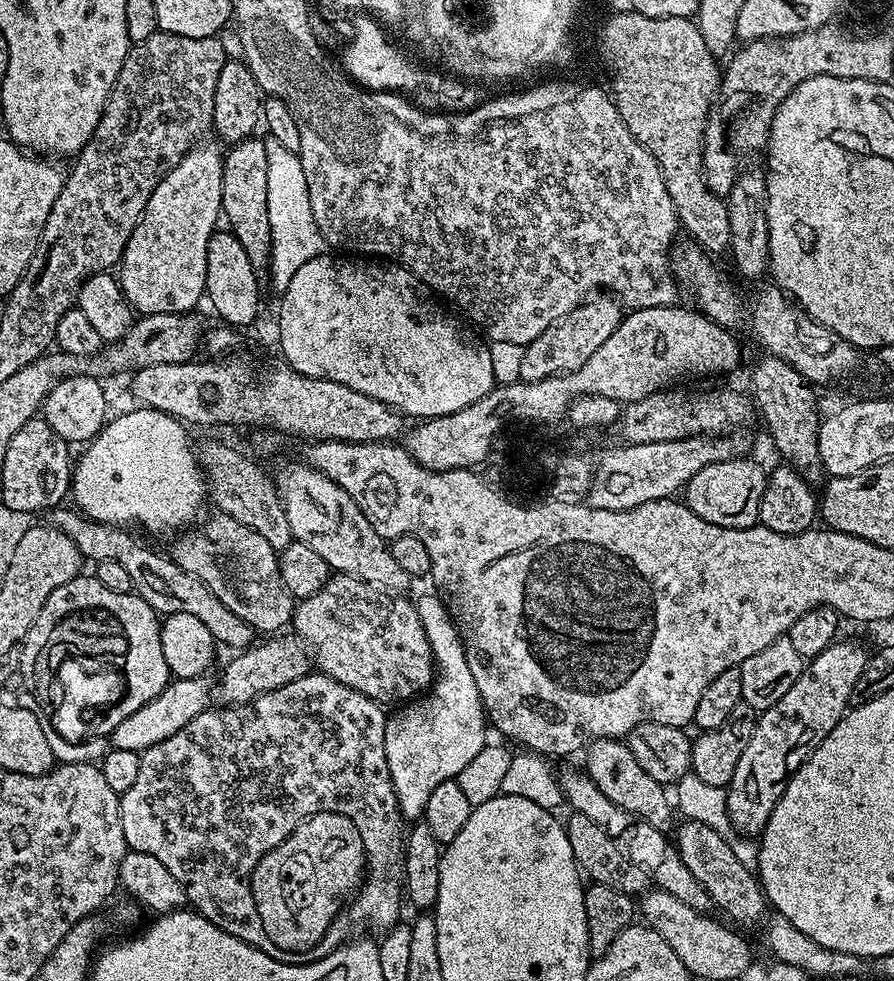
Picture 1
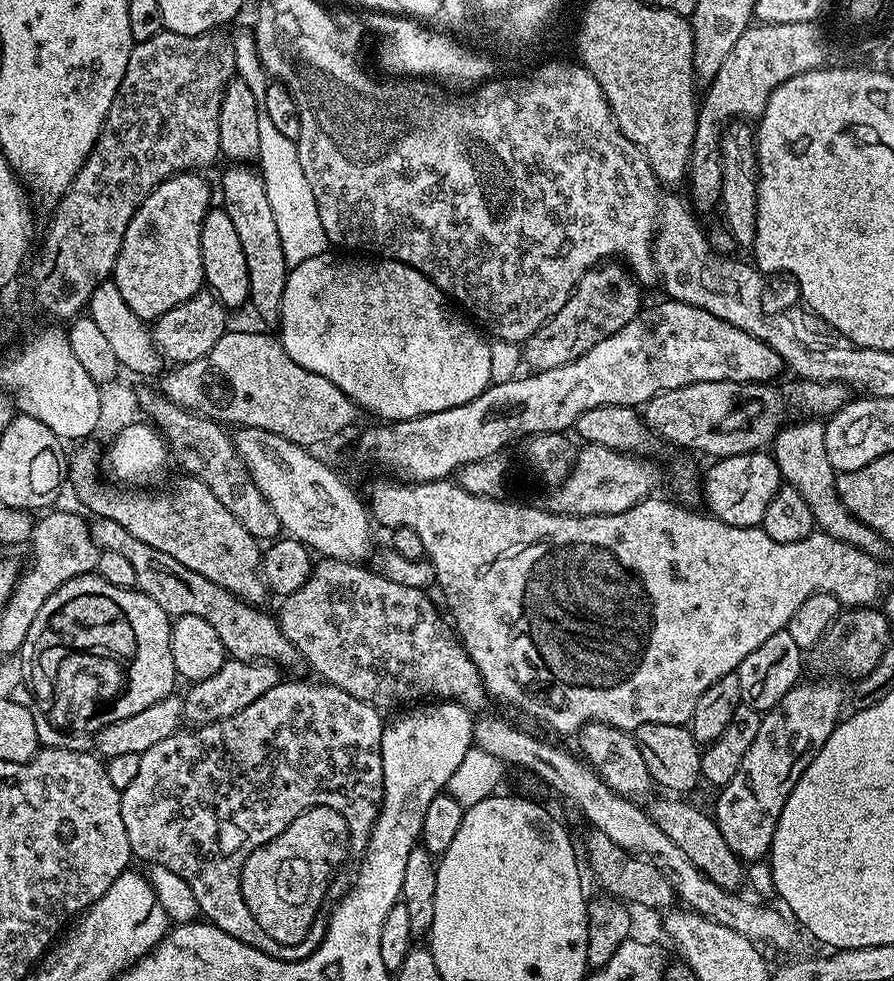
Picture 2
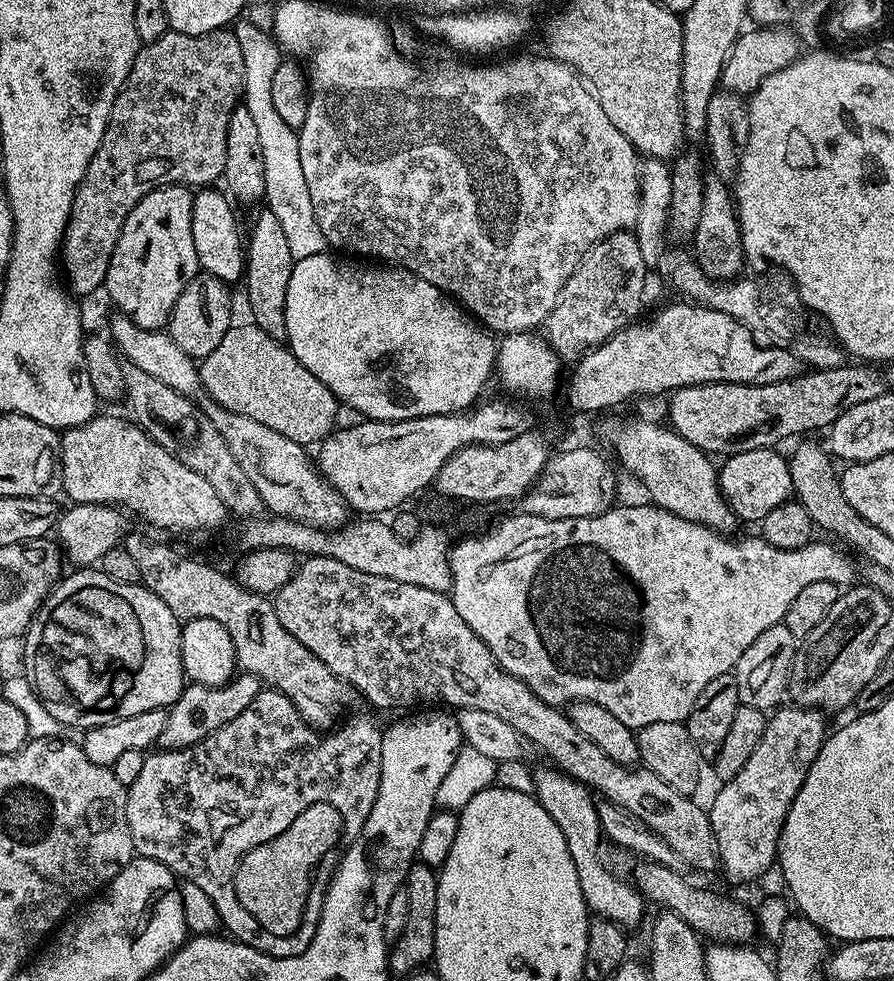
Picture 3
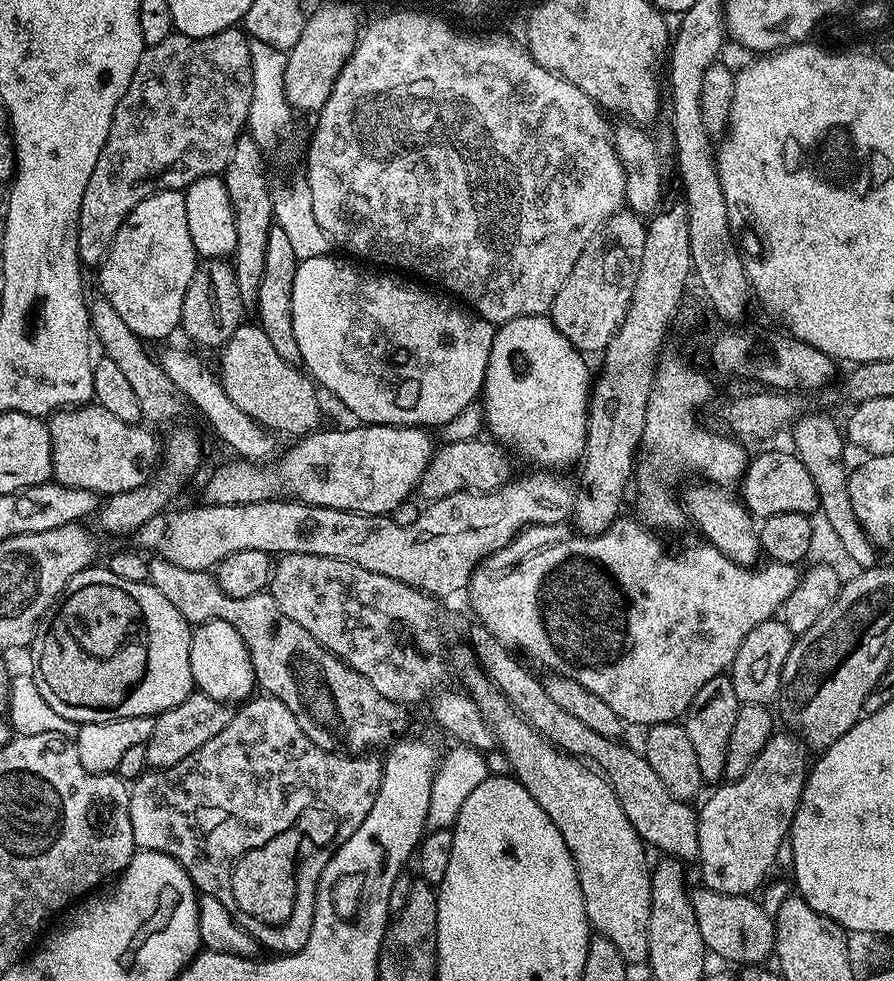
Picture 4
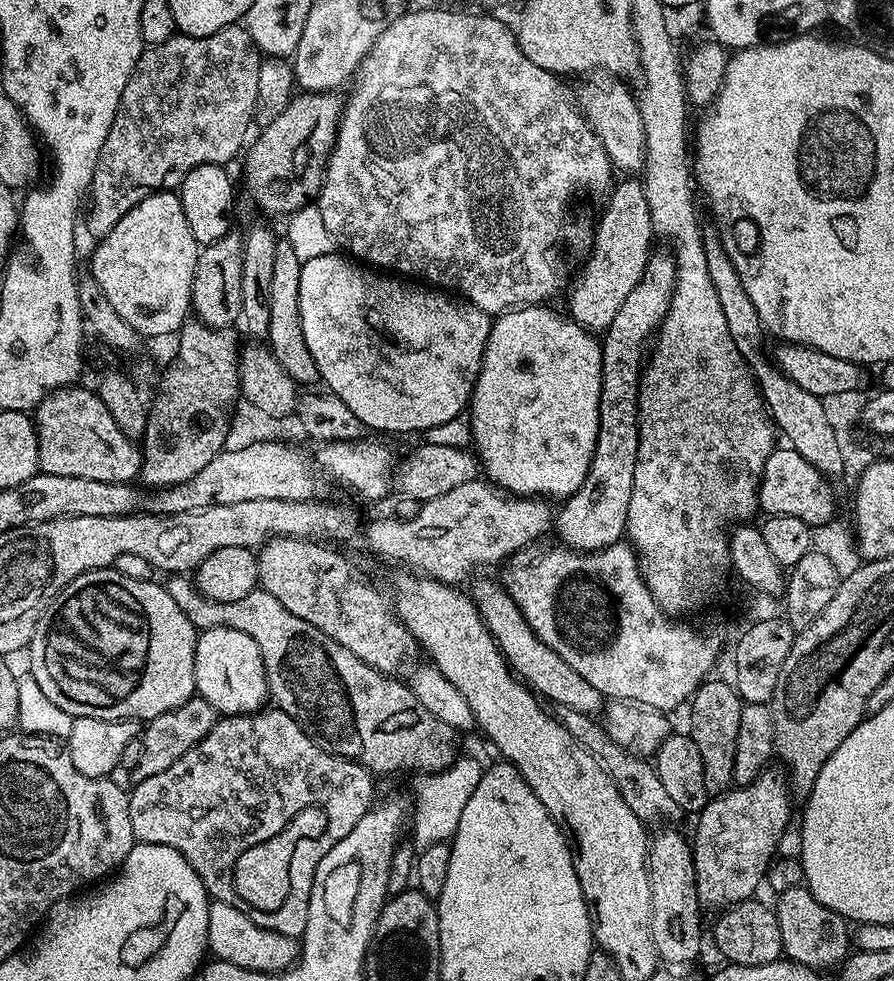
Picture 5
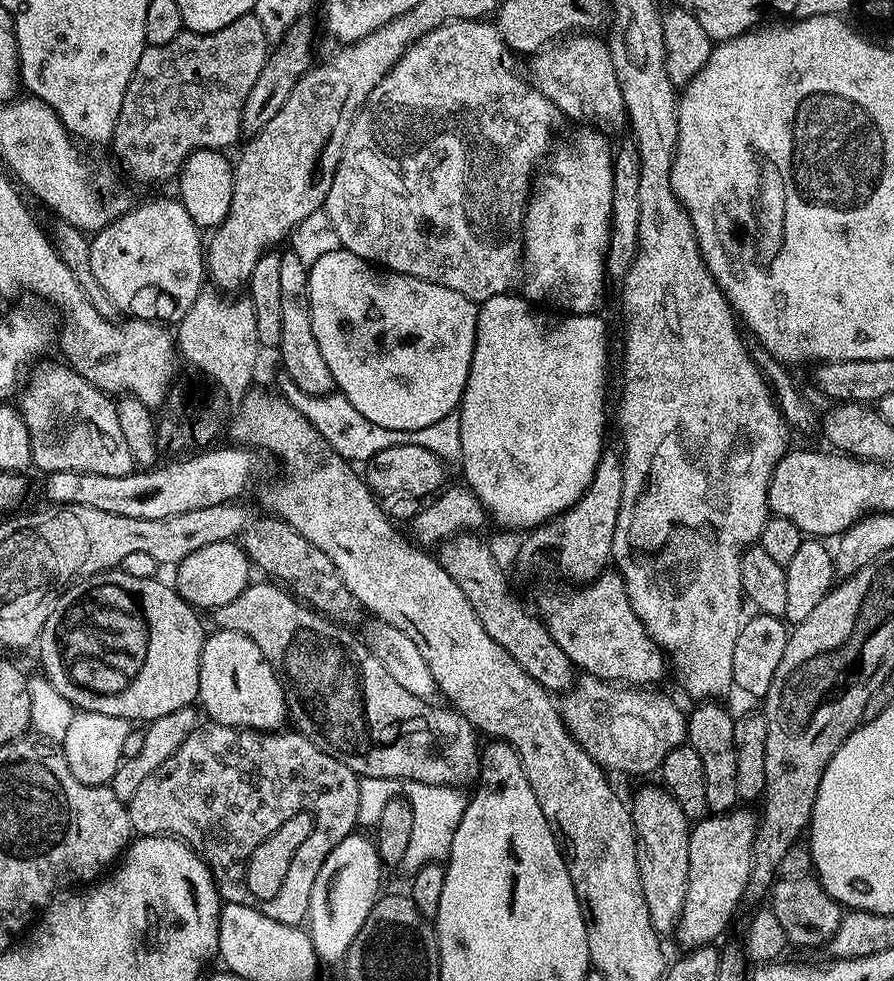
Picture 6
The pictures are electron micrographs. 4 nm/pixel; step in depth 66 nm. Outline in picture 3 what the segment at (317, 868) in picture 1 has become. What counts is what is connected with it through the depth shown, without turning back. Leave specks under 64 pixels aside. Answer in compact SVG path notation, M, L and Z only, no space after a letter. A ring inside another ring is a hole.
M315 804L302 810L302 814L298 814L298 818L294 818L294 822L290 822L290 826L286 826L286 830L282 830L282 834L270 838L270 842L262 842L262 846L254 846L254 850L250 850L241 858L236 871L238 902L242 902L242 906L246 906L246 910L250 910L250 914L256 919L258 926L270 930L270 934L293 936L303 922L304 907L307 904L308 892L313 888L316 868L329 855L327 852L336 843L341 843L343 834L342 814L338 814L334 805Z

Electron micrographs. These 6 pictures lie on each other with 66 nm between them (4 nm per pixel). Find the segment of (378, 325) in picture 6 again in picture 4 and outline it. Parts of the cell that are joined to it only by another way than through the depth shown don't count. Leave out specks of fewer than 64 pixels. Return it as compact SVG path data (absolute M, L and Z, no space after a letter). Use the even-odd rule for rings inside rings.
M329 254L299 261L297 272L294 274L292 302L293 332L294 340L300 351L299 363L306 369L307 375L311 376L325 393L328 391L334 399L341 400L357 416L355 418L357 421L366 424L407 424L409 426L439 426L450 422L450 418L455 418L465 406L473 404L481 395L486 366L490 358L490 346L494 342L496 328L489 320L483 320L475 312L461 306L455 299L449 298L423 283L403 284L402 281L387 276L387 274L392 275L387 271L373 270L371 267L361 266L351 259L343 259L339 260L336 254Z

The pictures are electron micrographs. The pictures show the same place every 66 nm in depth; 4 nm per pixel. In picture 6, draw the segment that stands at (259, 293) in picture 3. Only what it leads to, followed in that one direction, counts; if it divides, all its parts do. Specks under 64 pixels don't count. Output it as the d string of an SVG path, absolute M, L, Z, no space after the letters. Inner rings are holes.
M290 250L280 255L281 265L281 317L282 338L277 344L282 364L281 369L290 375L294 384L306 394L326 396L335 389L333 374L326 360L318 350L317 339L313 334L312 315L310 314L308 269L296 254Z

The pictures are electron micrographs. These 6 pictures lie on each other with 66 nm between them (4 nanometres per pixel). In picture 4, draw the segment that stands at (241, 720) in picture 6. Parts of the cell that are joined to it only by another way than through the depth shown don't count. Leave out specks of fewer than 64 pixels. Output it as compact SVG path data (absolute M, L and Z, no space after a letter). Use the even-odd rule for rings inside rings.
M207 620L205 624L193 627L190 638L190 674L193 685L199 691L225 702L247 701L257 687L256 675L248 648L242 642L242 634L238 634L230 622L221 620Z

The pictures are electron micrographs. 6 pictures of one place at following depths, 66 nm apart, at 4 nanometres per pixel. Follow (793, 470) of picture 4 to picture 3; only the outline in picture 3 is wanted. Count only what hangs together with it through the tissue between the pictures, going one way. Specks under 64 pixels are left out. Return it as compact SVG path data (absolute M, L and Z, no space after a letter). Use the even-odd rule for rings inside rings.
M775 447L746 450L727 457L718 468L720 493L726 498L734 514L741 520L759 522L774 510L774 506L782 506L793 499L791 474L788 460L776 453Z

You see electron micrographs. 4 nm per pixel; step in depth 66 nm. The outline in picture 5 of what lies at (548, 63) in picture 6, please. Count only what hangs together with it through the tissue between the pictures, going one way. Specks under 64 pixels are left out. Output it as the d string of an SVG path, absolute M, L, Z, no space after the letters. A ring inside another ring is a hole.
M588 78L574 100L586 122L598 134L613 169L620 174L640 174L644 171L644 131L636 96L628 93L627 83L616 78Z

